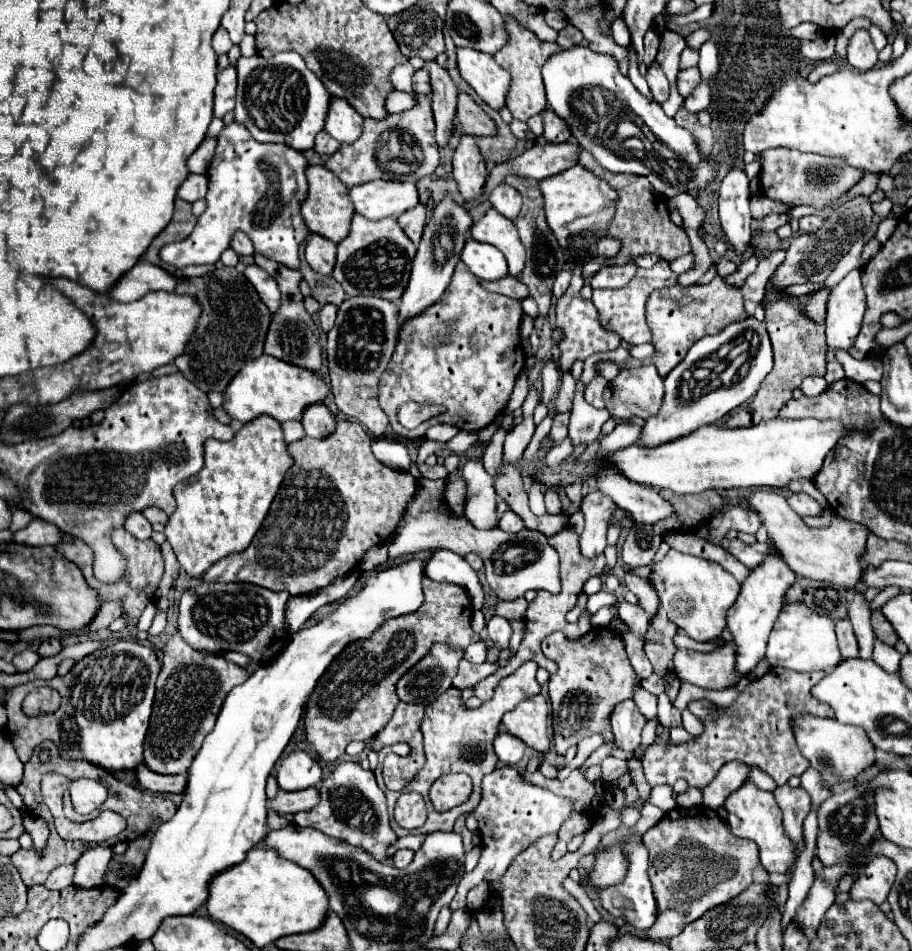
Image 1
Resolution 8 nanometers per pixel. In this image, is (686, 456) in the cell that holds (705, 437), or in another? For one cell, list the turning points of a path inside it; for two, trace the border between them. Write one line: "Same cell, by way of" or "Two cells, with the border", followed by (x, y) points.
Same cell, by way of (694, 445)

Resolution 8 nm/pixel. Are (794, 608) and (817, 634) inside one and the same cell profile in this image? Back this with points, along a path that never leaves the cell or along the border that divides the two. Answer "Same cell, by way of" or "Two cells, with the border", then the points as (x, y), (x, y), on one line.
Same cell, by way of (805, 621)

